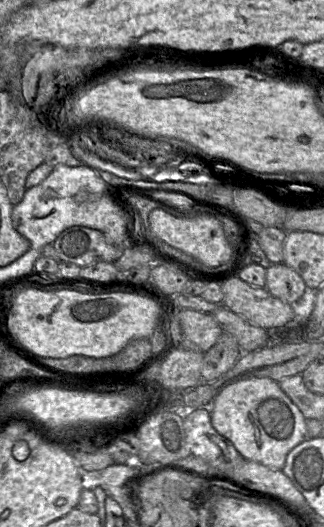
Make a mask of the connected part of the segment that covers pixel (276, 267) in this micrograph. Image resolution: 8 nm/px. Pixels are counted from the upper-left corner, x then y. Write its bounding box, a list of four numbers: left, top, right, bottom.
[265,263,306,305]

